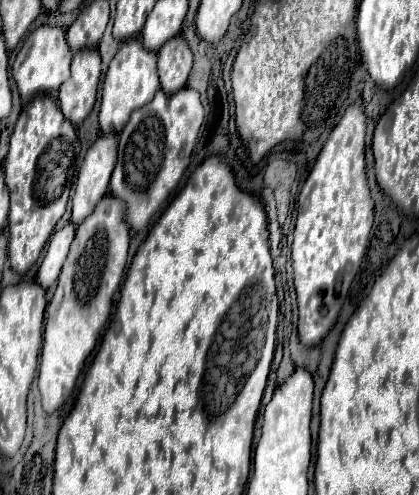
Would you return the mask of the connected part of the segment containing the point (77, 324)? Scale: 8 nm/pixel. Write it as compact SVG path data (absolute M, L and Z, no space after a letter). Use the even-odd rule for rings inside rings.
M105 194L91 216L79 226L63 270L57 280L55 294L47 306L45 334L39 362L39 392L43 398L43 410L55 412L71 396L77 376L97 344L97 336L105 326L111 300L117 292L129 250L129 228L125 224L125 204Z

